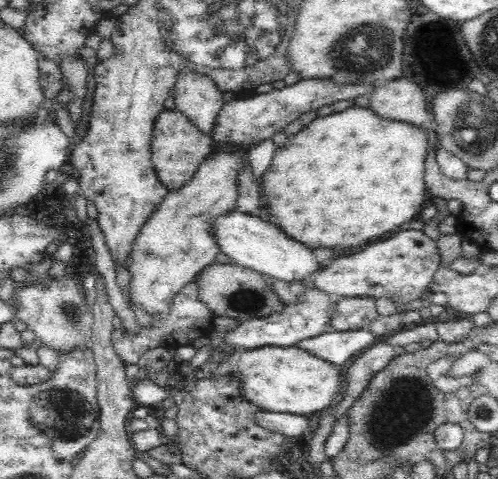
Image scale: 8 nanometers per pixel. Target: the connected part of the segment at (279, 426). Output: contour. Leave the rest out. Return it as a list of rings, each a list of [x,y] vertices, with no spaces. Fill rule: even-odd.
[[[262,410],[255,415],[258,425],[268,431],[282,433],[285,436],[300,438],[310,429],[310,420],[305,415],[295,413],[272,413]]]

